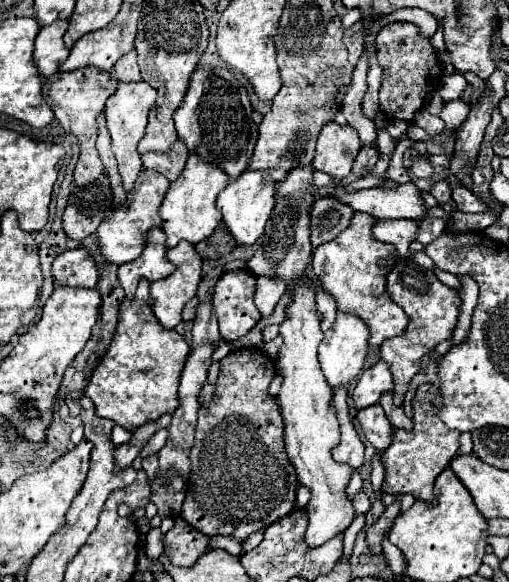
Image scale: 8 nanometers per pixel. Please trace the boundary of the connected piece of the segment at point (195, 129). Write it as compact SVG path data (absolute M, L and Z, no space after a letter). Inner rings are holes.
M198 66L190 76L190 86L180 102L180 106L174 112L174 128L178 136L186 142L188 150L198 152L214 166L220 166L230 178L238 178L246 168L254 152L254 144L258 138L258 126L252 122L252 104L248 98L246 88L240 84L240 80L234 76L234 72L226 66Z

